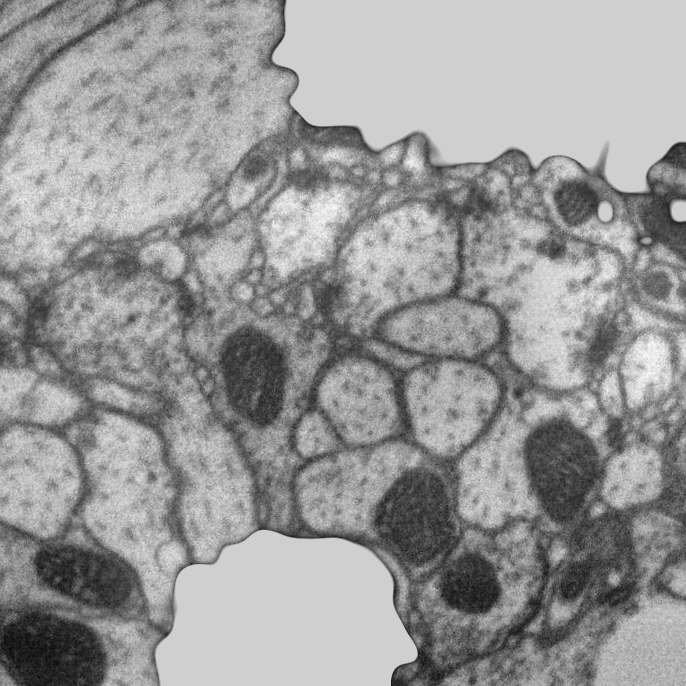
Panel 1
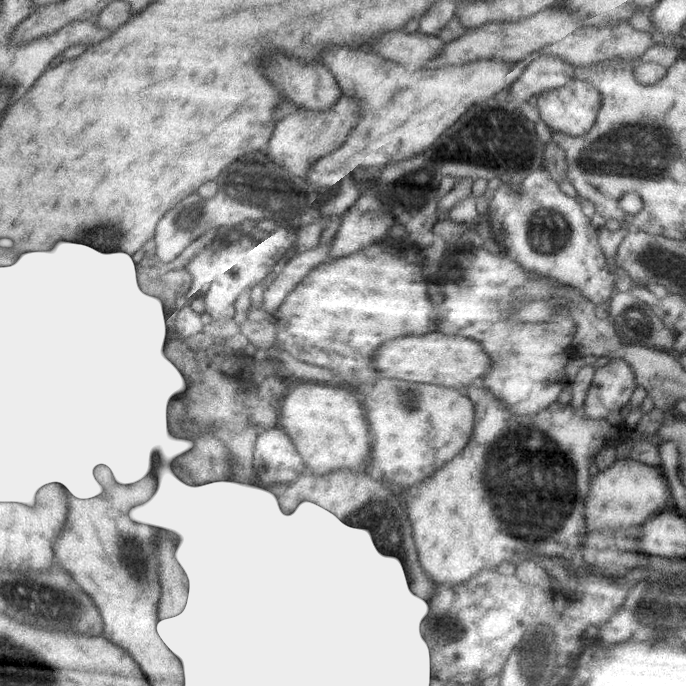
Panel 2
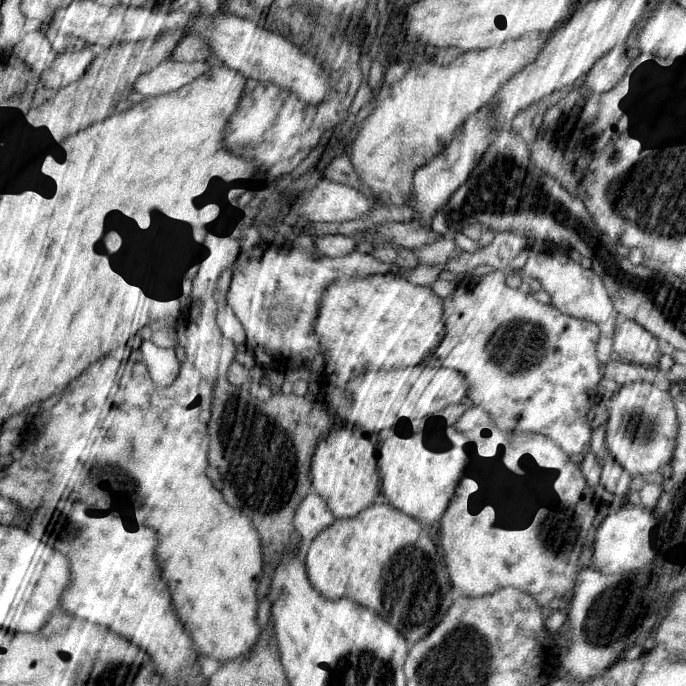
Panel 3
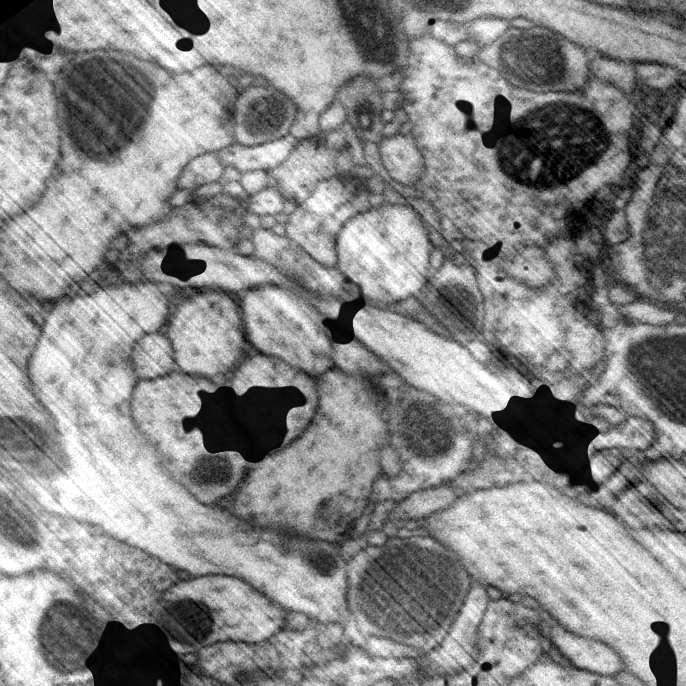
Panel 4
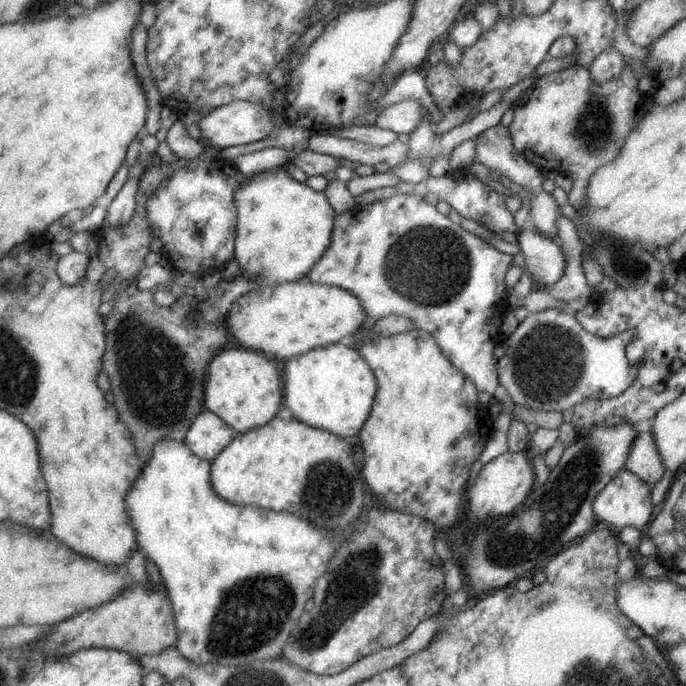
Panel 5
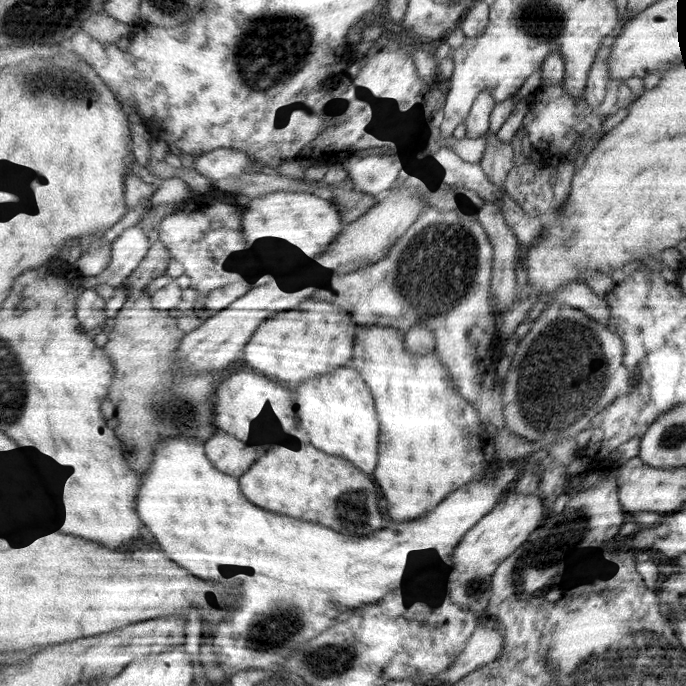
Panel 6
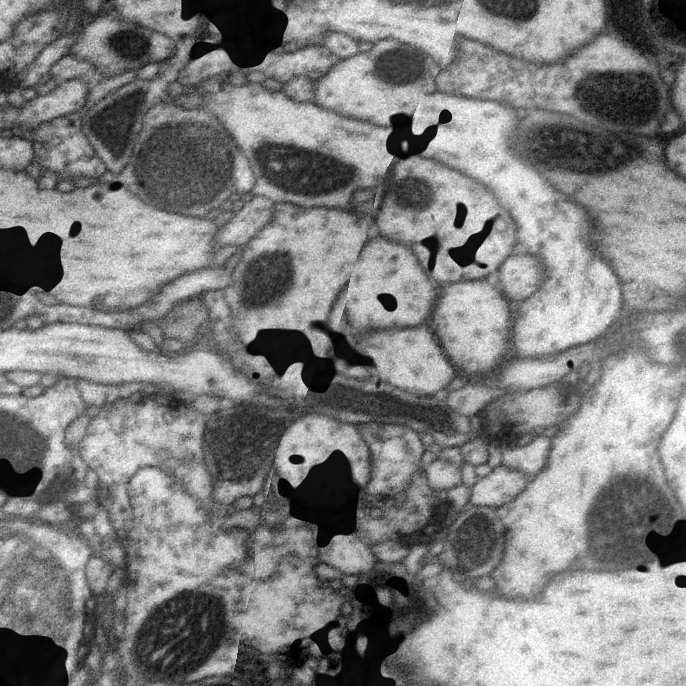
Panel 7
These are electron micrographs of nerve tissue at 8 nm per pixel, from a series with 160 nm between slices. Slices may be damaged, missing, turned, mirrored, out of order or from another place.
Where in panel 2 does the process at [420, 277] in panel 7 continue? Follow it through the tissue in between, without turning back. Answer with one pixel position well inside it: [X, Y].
[416, 423]

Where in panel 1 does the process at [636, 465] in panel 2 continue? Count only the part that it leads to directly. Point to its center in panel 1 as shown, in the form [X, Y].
[633, 475]

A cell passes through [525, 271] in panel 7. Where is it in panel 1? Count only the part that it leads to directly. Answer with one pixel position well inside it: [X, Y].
[314, 437]

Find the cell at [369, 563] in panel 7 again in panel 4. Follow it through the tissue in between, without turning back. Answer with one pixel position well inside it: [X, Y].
[400, 153]

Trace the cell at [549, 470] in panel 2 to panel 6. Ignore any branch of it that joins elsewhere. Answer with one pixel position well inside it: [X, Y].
[427, 446]

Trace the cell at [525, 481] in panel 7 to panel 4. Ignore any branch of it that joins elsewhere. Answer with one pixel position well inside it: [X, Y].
[264, 156]

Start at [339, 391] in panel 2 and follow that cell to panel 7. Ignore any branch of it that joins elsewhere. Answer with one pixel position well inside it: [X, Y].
[471, 322]

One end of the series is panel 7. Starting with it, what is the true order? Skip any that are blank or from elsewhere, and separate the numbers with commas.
7, 4, 6, 5, 3, 1, 2

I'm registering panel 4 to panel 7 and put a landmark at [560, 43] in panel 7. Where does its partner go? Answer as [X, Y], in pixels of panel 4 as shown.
[35, 567]

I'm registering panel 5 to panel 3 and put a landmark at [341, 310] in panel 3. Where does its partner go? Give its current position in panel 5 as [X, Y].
[261, 226]

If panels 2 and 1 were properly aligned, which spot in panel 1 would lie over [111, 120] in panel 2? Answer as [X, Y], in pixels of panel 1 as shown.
[170, 66]

